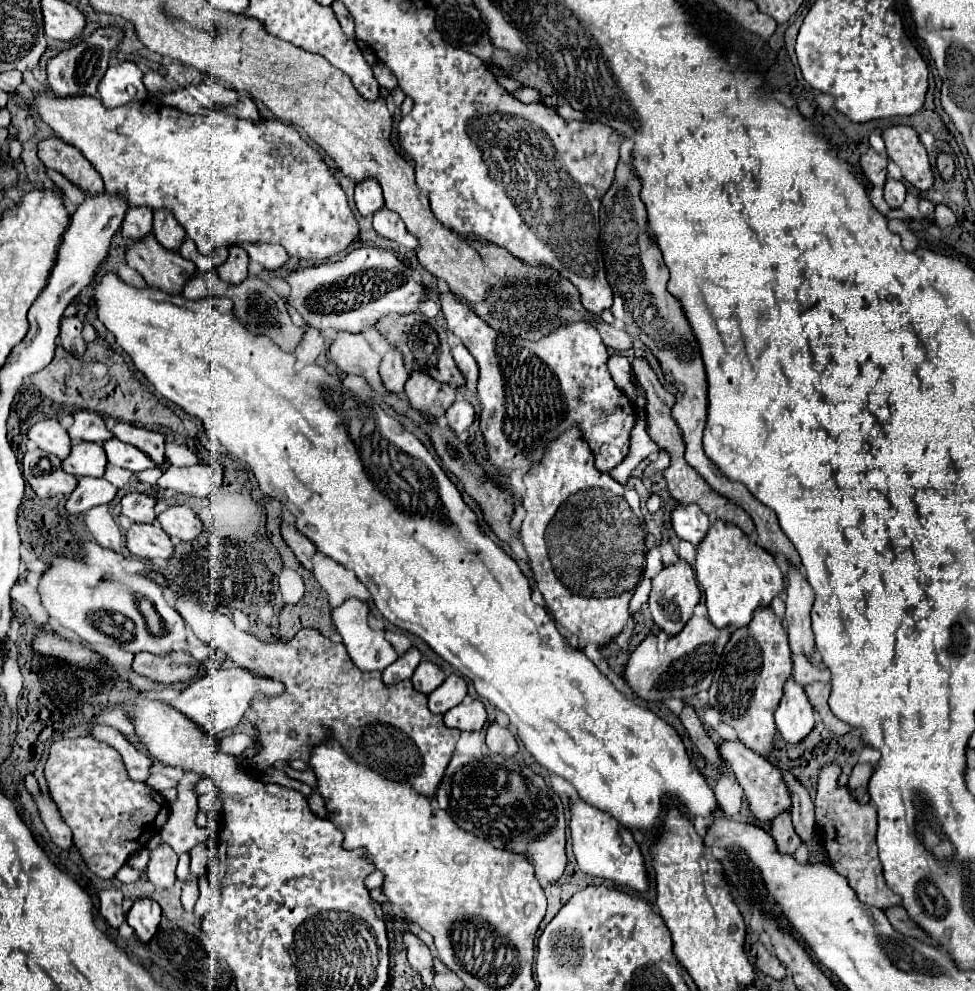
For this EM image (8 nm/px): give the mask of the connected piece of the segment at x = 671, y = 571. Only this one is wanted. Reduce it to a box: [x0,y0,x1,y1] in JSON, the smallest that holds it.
[649,562,701,636]

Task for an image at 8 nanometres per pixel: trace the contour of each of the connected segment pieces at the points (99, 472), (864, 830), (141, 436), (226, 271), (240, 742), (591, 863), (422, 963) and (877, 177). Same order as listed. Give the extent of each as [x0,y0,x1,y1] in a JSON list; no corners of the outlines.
[[61,442,107,478],[815,762,901,908],[111,422,165,466],[217,246,249,284],[219,734,261,756],[569,800,649,892],[403,932,433,972],[861,148,887,186]]

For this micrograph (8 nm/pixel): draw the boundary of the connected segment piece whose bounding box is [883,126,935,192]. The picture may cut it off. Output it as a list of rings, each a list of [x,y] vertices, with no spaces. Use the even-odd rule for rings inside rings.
[[[891,126],[883,132],[885,154],[903,170],[905,180],[925,192],[933,186],[933,170],[925,146],[911,126]]]

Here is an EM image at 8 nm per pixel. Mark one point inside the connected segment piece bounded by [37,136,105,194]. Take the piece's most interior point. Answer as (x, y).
(54, 153)

